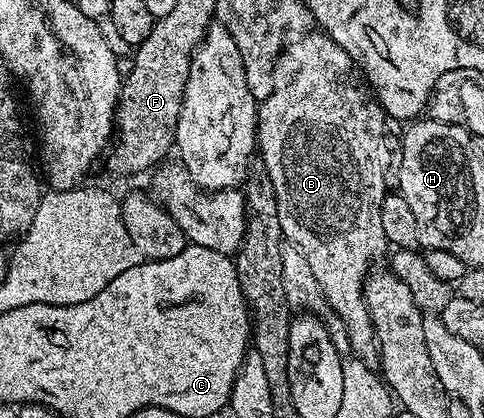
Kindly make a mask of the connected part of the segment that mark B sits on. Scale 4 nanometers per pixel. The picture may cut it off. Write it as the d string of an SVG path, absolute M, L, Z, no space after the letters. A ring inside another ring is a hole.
M322 30L314 31L309 33L308 36L301 37L300 40L293 41L294 39L292 39L277 58L273 70L273 90L269 94L269 98L262 100L257 108L257 152L260 157L263 155L261 163L264 170L269 174L269 182L273 182L273 190L277 194L277 218L281 222L284 241L290 247L299 248L301 254L305 254L309 267L312 268L313 274L317 277L317 286L321 286L321 290L325 294L327 305L331 307L332 312L339 315L341 322L345 322L345 330L349 330L352 353L371 366L376 363L377 349L375 347L373 322L363 297L363 284L372 271L373 265L371 263L383 251L386 253L389 248L385 238L385 229L381 227L381 202L383 197L388 195L389 189L385 178L381 174L380 160L377 155L381 138L385 135L385 128L383 128L385 113L379 101L375 99L375 94L371 91L371 85L368 84L359 67L353 62L353 58L349 58L349 54L345 54L345 50L341 50L341 46L337 46L337 42L333 42L333 38L328 36L326 32Z

